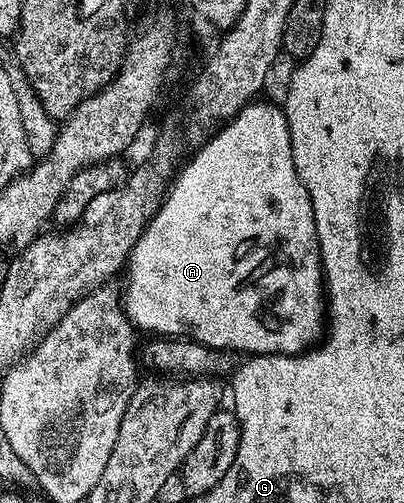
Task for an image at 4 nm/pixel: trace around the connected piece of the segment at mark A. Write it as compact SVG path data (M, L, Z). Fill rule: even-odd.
M252 101L241 108L239 114L231 118L231 122L223 124L192 154L196 155L187 164L184 162L178 168L175 178L171 180L171 185L167 189L167 194L163 197L162 205L155 212L155 216L147 222L146 229L127 256L125 264L127 288L122 288L121 302L127 318L140 332L152 331L150 334L155 337L182 337L190 339L193 343L214 347L217 351L232 353L247 351L243 353L248 356L298 355L308 350L324 334L325 284L323 266L319 260L317 233L313 225L312 205L305 185L301 185L297 177L297 169L293 165L293 149L287 128L287 116L283 114L282 106L275 104L274 107L271 103L259 102Z

